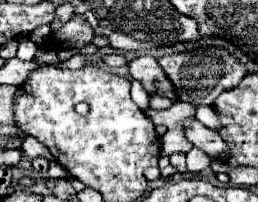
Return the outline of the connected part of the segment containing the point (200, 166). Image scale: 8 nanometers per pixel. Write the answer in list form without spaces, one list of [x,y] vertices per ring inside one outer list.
[[[192,147],[192,149],[186,153],[186,165],[188,165],[188,171],[190,171],[190,173],[200,173],[200,171],[204,171],[206,167],[210,167],[210,159],[206,157],[206,153],[202,153],[200,149]]]

